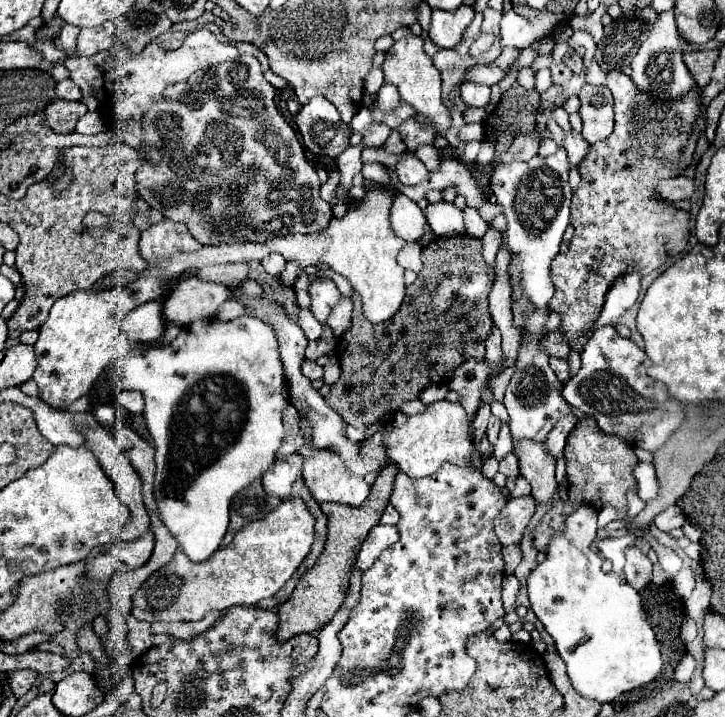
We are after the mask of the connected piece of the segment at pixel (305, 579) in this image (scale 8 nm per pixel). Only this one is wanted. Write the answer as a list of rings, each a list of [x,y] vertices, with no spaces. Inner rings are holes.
[[[386,464],[384,470],[380,472],[380,476],[374,480],[370,494],[368,494],[366,502],[362,502],[362,506],[350,508],[350,506],[334,504],[334,502],[332,504],[330,502],[320,504],[322,512],[328,516],[328,538],[324,544],[324,552],[320,554],[314,568],[310,568],[298,580],[290,600],[284,602],[278,610],[278,616],[280,616],[278,638],[282,642],[292,638],[294,634],[302,634],[302,632],[312,634],[312,632],[322,630],[322,626],[326,626],[326,622],[330,622],[330,618],[336,614],[336,610],[340,608],[340,604],[346,596],[346,590],[350,586],[350,574],[352,574],[352,568],[356,564],[356,554],[360,552],[364,538],[380,522],[380,516],[382,516],[384,508],[388,506],[396,472],[398,472],[396,464]]]

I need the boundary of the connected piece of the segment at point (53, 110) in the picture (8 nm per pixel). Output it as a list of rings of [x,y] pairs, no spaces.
[[[52,100],[46,108],[46,124],[58,134],[70,134],[76,128],[80,116],[84,116],[88,108],[82,102],[68,100]]]

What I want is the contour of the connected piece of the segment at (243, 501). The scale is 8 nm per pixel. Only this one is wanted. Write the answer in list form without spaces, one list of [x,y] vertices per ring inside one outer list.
[[[256,480],[252,486],[248,486],[246,490],[242,490],[234,498],[234,504],[230,508],[230,526],[228,526],[226,538],[232,540],[234,534],[240,528],[244,528],[248,522],[264,518],[264,514],[268,514],[270,510],[274,510],[278,504],[280,504],[280,498],[268,496],[262,490],[260,480]]]

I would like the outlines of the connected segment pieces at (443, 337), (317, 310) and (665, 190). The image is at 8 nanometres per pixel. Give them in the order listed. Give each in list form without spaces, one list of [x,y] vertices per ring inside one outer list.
[[[472,236],[436,238],[422,248],[424,268],[418,272],[414,284],[406,286],[406,298],[390,322],[370,324],[362,314],[362,302],[356,292],[350,300],[354,304],[352,326],[344,332],[336,344],[336,356],[342,368],[338,382],[324,398],[326,404],[338,412],[346,424],[360,428],[376,422],[384,422],[384,416],[394,416],[402,402],[418,398],[422,388],[430,384],[448,384],[454,370],[470,360],[484,358],[484,340],[492,332],[492,318],[488,312],[488,294],[494,284],[494,276],[482,258],[482,240]]]
[[[318,278],[310,286],[310,298],[312,298],[312,308],[310,308],[312,314],[320,322],[326,322],[328,314],[332,312],[336,302],[340,300],[340,290],[336,288],[336,284],[332,280]]]
[[[686,176],[662,179],[658,182],[657,188],[659,192],[662,192],[662,196],[668,196],[668,200],[684,200],[692,196],[694,180]]]

